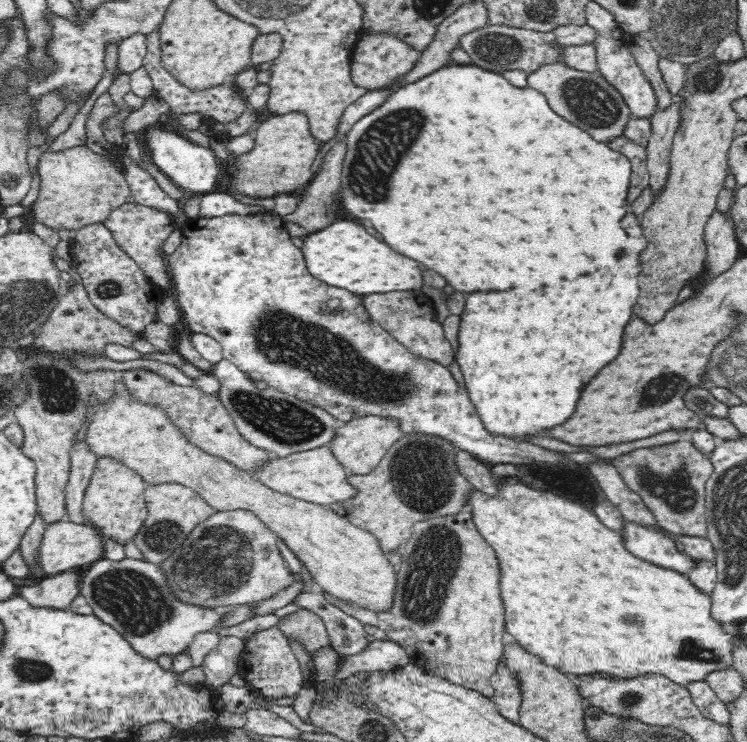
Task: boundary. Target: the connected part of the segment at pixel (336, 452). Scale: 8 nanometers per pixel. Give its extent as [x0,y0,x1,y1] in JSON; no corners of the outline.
[328,416,402,475]

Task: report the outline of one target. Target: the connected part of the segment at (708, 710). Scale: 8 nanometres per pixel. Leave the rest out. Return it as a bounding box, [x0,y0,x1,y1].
[687,680,731,723]

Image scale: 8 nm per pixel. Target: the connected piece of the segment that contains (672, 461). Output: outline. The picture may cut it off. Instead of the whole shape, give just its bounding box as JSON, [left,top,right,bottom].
[610,441,713,536]

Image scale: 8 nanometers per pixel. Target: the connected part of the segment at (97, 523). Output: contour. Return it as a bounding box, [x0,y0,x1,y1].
[82,456,149,547]

